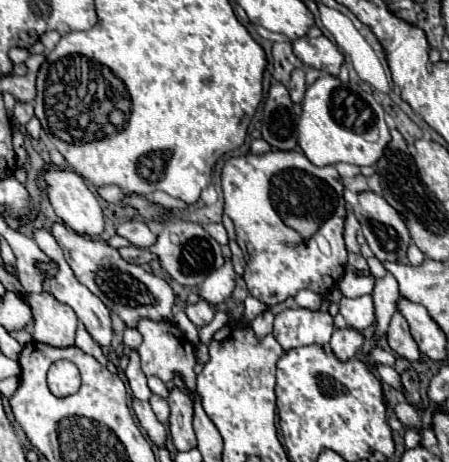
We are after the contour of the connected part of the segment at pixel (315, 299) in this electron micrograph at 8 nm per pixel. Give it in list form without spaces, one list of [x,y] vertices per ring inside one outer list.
[[[299,290],[297,296],[295,296],[295,302],[303,308],[309,308],[309,310],[317,310],[319,304],[321,304],[321,296],[311,292],[311,290]]]

